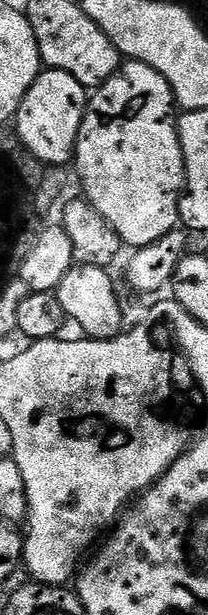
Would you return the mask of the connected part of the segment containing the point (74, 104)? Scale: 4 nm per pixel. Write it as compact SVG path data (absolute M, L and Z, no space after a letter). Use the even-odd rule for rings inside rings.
M43 69L28 88L16 115L16 129L28 152L32 152L32 156L36 156L47 167L65 167L73 159L87 101L87 87L82 86L76 76L68 76L68 72L59 70Z

